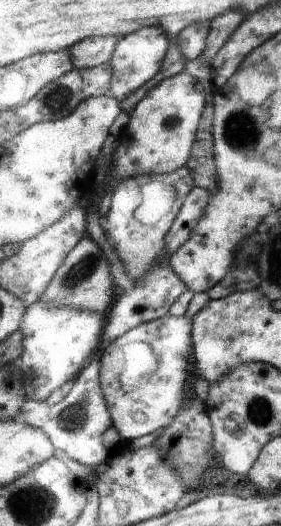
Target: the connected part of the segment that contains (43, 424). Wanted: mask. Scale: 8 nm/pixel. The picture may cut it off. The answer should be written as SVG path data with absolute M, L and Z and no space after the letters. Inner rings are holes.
M97 358L89 366L89 370L81 374L81 378L77 380L75 388L71 390L67 398L59 404L51 405L47 401L27 398L20 415L21 418L25 418L25 422L45 430L53 444L65 450L69 458L85 462L85 464L103 462L103 440L111 428L111 420L109 420L111 408L109 408L110 402L101 382L101 368L103 368L103 358ZM63 408L65 408L65 414L63 414Z

